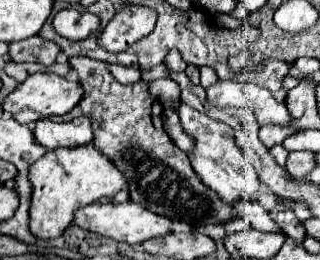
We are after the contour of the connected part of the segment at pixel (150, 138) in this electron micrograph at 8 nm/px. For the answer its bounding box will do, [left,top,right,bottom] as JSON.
[49,56,231,226]

